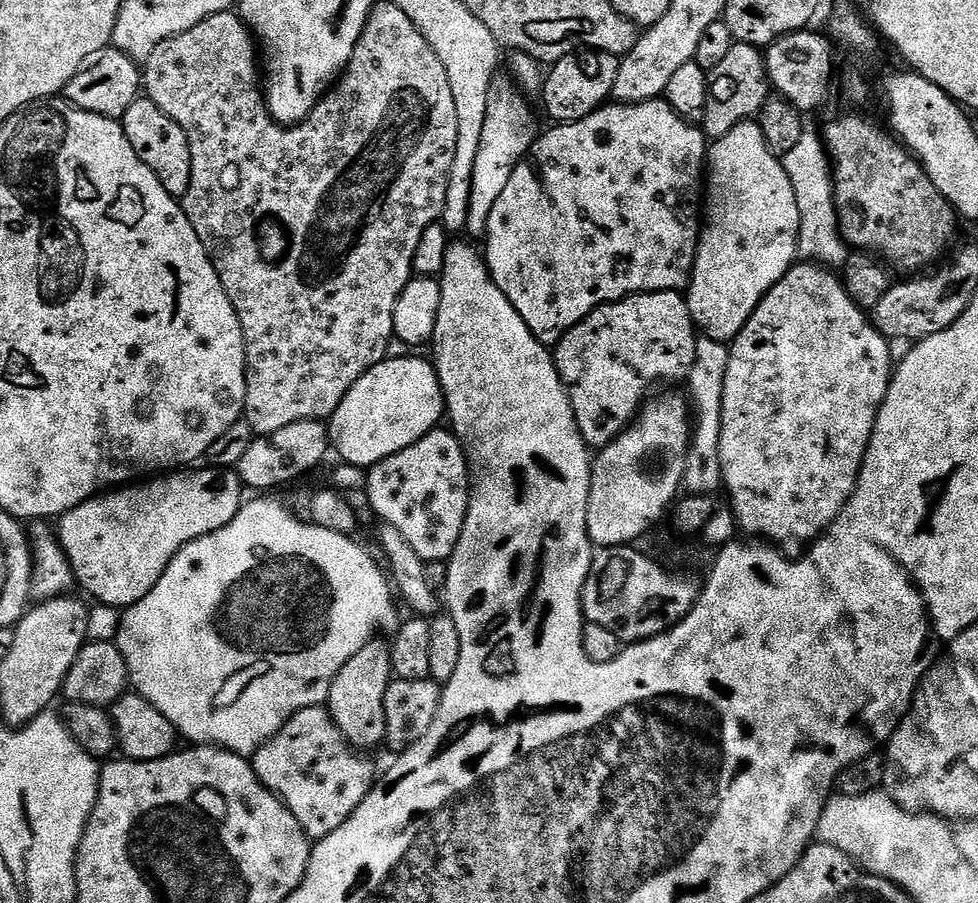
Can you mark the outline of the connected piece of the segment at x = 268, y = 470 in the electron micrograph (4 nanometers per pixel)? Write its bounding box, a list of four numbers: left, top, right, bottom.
[234,420,330,489]

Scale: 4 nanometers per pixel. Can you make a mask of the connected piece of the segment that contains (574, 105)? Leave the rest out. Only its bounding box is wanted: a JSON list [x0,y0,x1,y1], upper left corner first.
[542,50,621,122]

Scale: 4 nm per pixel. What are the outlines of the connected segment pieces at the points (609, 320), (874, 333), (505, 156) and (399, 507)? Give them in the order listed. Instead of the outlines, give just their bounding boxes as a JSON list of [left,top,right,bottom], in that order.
[[554,291,698,449],[720,262,894,549],[467,79,534,237],[366,431,470,561]]

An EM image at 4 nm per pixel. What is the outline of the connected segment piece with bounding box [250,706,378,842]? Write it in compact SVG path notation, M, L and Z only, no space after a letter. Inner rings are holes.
M317 706L298 710L287 720L276 734L270 737L263 746L251 757L250 763L258 778L265 784L275 796L298 818L302 830L308 835L309 841L315 842L334 834L350 814L360 805L378 779L378 768L367 760L367 755L357 754L352 745L338 730L334 718L328 712L327 707Z

